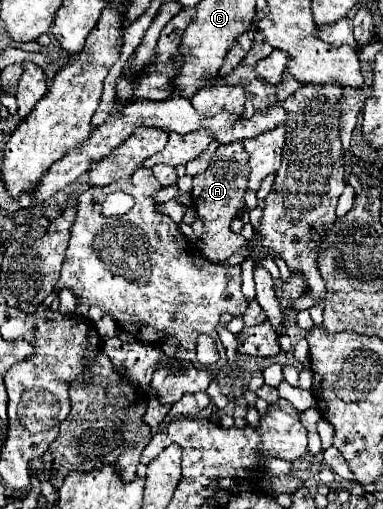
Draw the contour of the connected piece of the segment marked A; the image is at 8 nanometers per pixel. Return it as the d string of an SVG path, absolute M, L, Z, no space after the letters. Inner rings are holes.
M234 141L228 145L220 145L212 159L210 165L204 173L194 177L194 187L192 187L192 199L196 213L200 221L204 223L204 241L198 241L198 247L202 255L212 261L212 263L224 263L232 253L246 243L246 239L238 233L230 231L230 221L232 217L238 215L238 211L244 207L244 193L246 193L246 183L248 183L248 157L246 149L242 143Z

